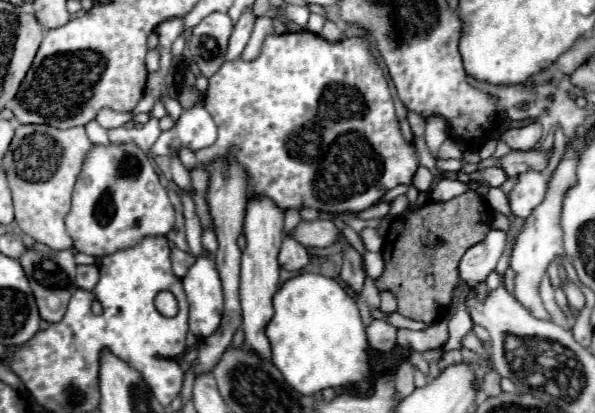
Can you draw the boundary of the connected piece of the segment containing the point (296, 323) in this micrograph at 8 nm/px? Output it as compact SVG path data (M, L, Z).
M300 273L280 285L274 295L274 317L266 327L272 345L272 363L282 371L284 379L302 395L314 395L326 387L354 387L368 391L368 341L356 301L330 277L318 273Z

